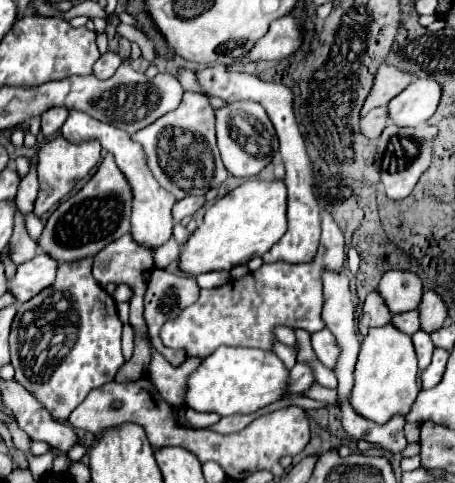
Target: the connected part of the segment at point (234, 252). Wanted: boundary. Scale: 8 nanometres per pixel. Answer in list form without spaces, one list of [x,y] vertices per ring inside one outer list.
[[[252,179],[220,197],[204,215],[204,223],[190,233],[182,245],[178,257],[178,269],[190,277],[198,277],[208,271],[230,271],[236,265],[248,263],[252,257],[262,257],[286,231],[286,187],[284,181],[260,181]]]

